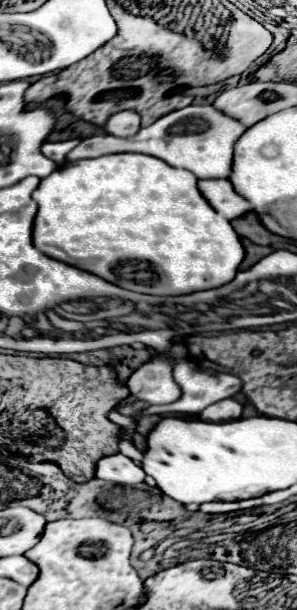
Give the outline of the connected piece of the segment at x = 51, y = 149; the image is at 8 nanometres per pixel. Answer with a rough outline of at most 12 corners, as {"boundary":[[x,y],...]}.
{"boundary":[[81,140],[45,142],[41,152],[59,166],[66,163],[67,152]]}

